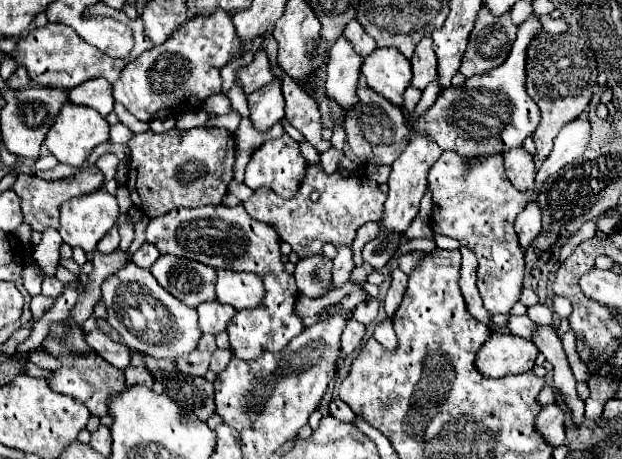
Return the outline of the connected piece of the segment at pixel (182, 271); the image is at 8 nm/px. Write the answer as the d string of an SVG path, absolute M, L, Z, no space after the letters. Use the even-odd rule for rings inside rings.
M161 255L151 267L157 283L189 307L205 301L215 301L215 275L213 267L197 261L187 261L175 255Z

